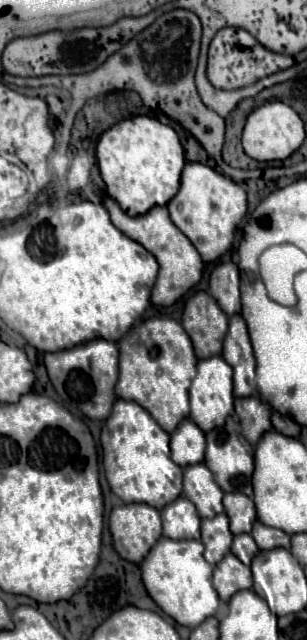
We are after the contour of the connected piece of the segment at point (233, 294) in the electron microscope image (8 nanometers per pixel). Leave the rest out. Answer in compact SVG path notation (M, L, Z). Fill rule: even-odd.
M222 262L210 276L210 296L224 308L228 316L240 312L240 278L234 262Z

